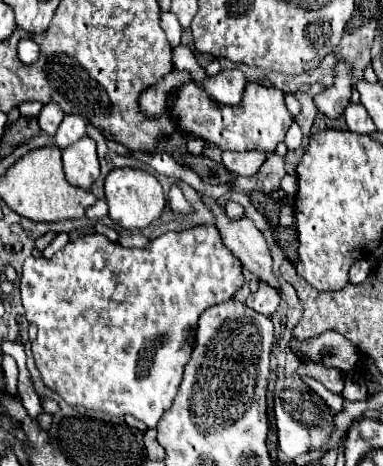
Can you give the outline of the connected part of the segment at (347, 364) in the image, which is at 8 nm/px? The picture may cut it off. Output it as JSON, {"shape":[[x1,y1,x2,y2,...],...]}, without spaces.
{"shape":[[336,331,306,343,306,355,310,355,312,361,324,363,328,367,338,367,344,371,356,369,360,361,358,351,354,351,354,347,350,347,350,343,346,343,346,339,342,339,342,335,338,335]]}

